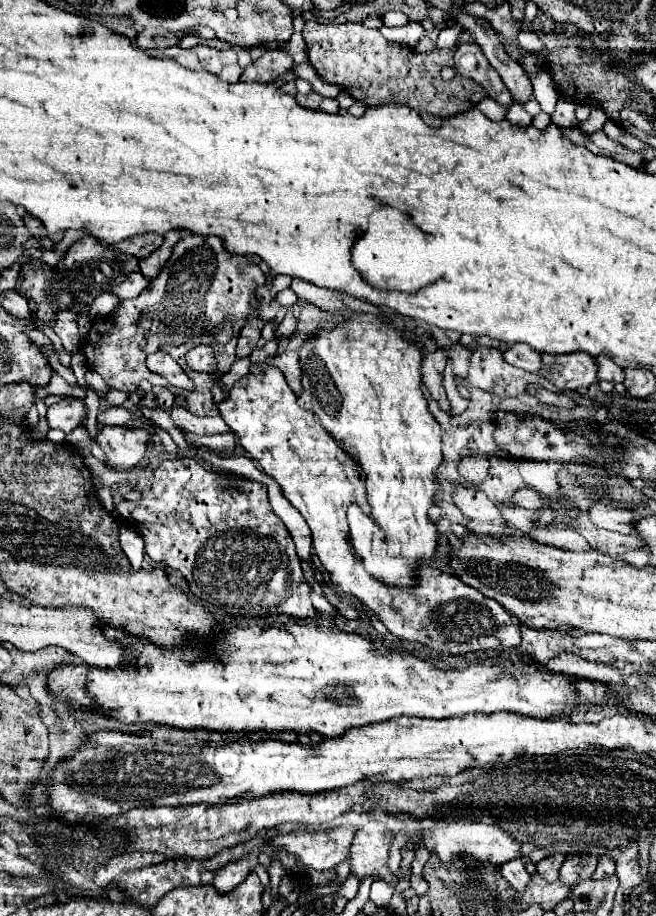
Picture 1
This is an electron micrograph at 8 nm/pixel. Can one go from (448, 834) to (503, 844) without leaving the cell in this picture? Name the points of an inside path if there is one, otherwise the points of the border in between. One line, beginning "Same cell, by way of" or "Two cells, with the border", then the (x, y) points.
Same cell, by way of (502, 840)

